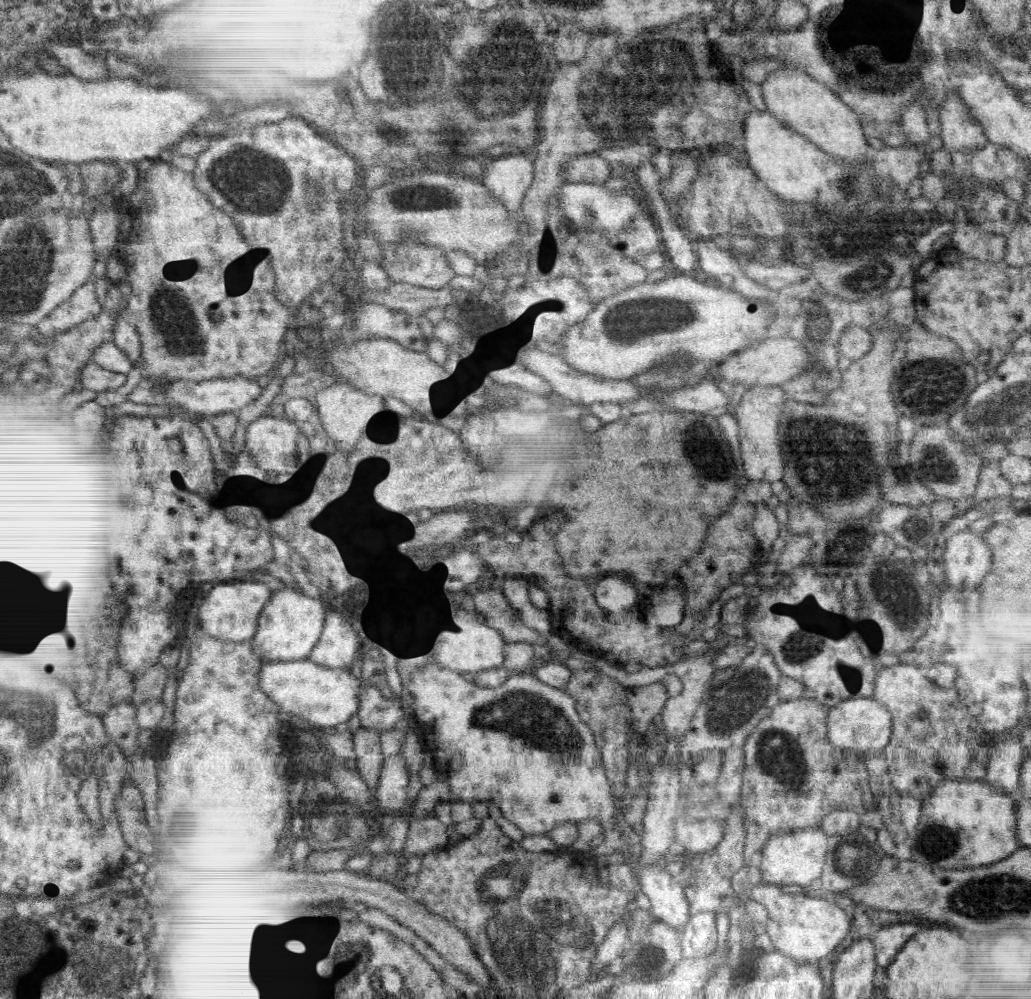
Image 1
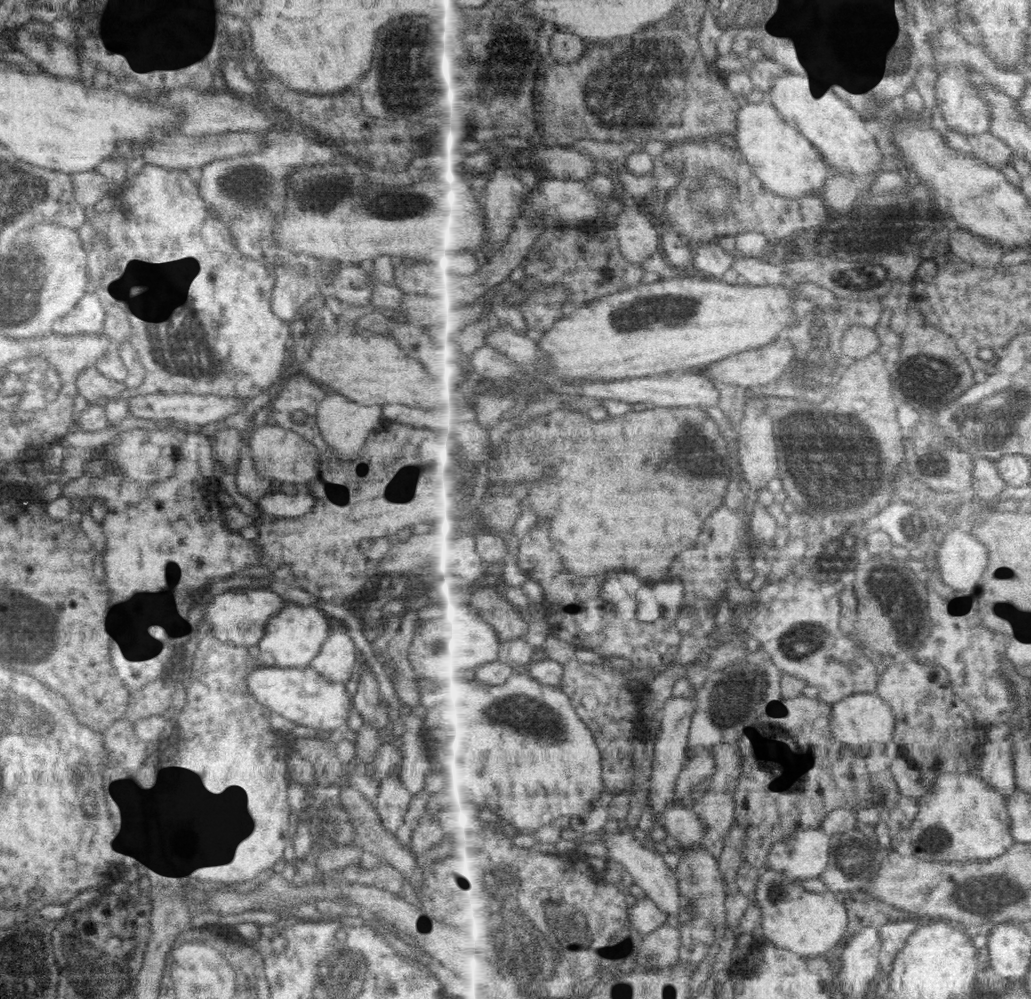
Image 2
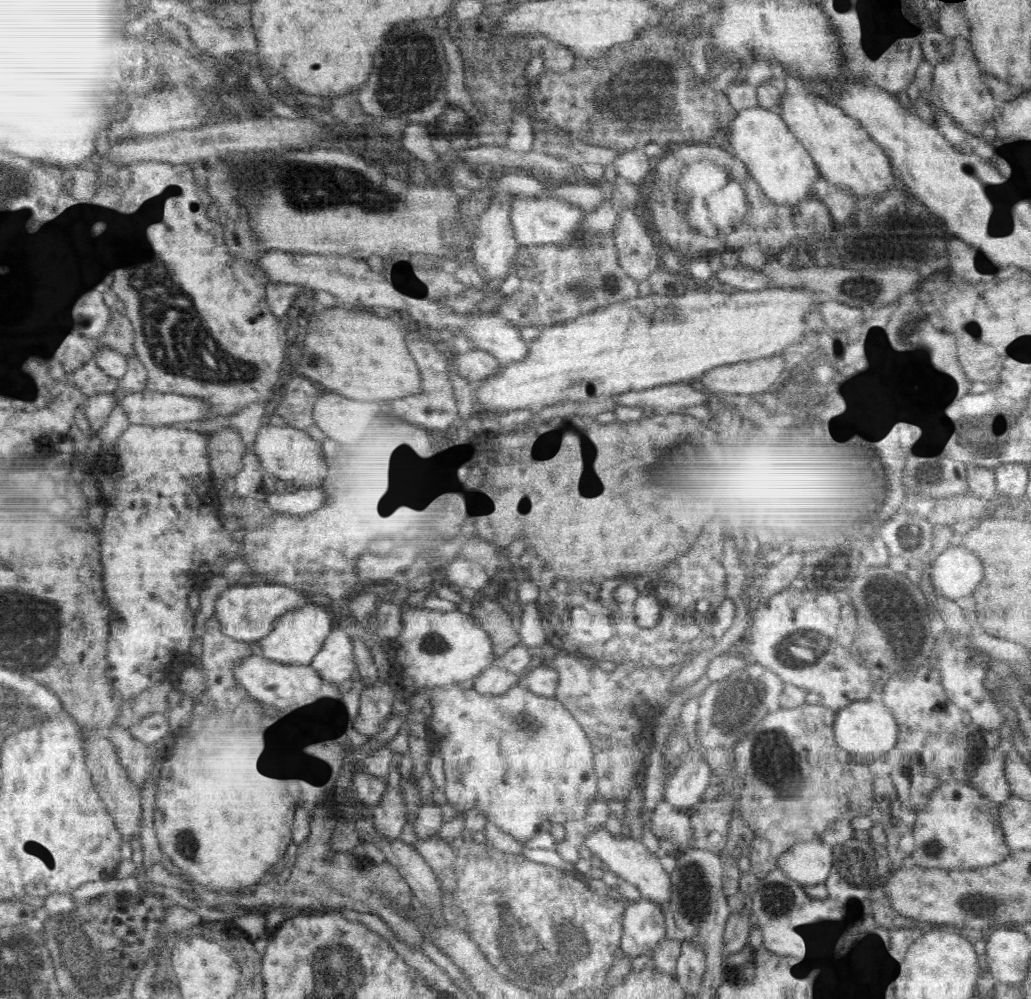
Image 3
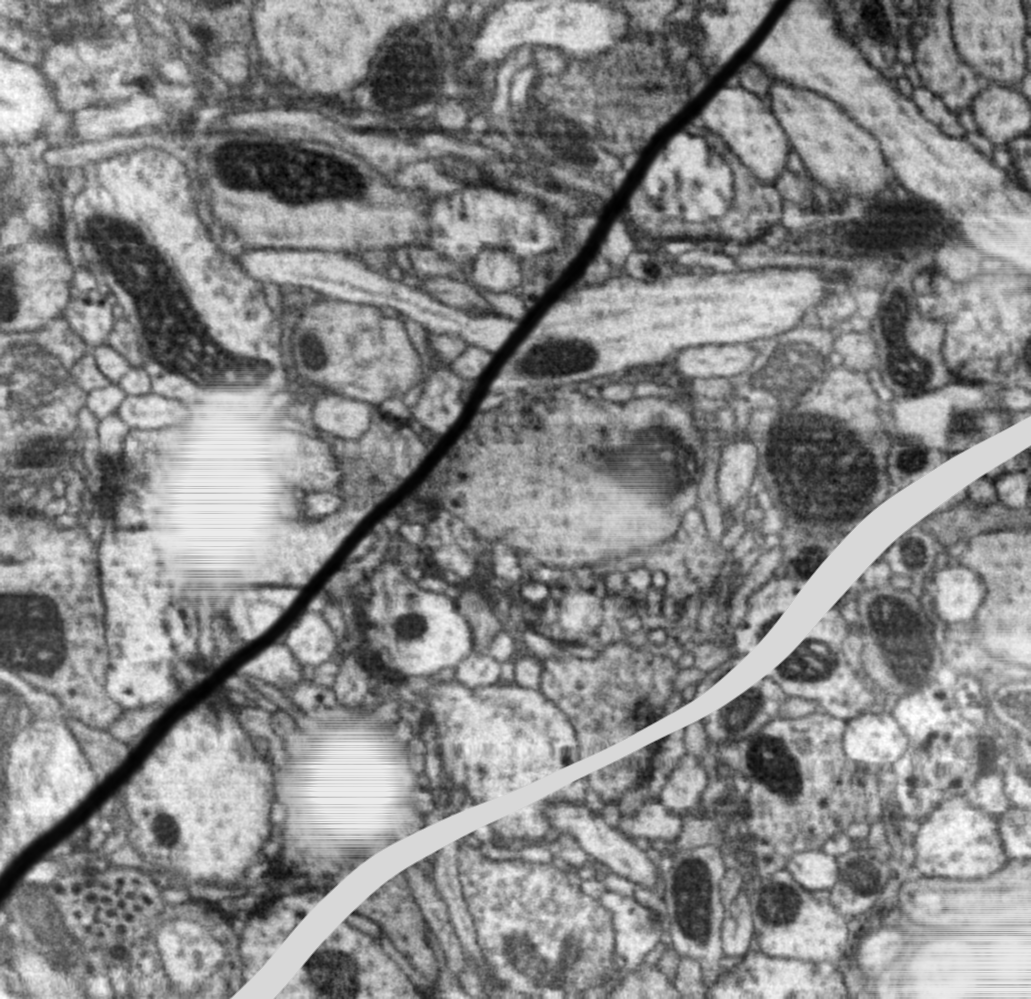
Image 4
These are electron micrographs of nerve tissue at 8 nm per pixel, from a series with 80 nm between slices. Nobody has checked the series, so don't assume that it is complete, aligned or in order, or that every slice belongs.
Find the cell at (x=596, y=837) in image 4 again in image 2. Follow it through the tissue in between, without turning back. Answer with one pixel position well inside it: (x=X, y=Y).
(x=649, y=869)

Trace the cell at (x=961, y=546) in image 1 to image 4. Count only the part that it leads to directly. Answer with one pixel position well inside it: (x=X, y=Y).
(x=959, y=593)

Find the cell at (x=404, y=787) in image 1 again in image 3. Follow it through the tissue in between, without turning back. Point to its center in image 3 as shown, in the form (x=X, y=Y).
(x=390, y=815)

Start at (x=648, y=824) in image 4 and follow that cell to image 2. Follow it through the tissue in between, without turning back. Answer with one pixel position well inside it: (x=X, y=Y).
(x=684, y=824)

